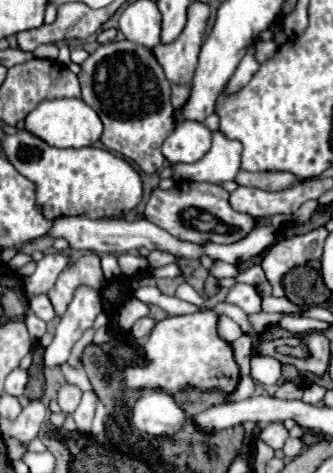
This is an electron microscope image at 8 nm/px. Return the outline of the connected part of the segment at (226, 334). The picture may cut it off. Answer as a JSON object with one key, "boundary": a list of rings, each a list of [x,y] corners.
{"boundary":[[[222,315],[220,321],[218,321],[218,333],[220,333],[220,337],[222,337],[224,341],[228,341],[228,343],[232,343],[234,339],[238,339],[238,337],[242,335],[240,327],[238,327],[230,317],[226,317],[226,315]]]}

